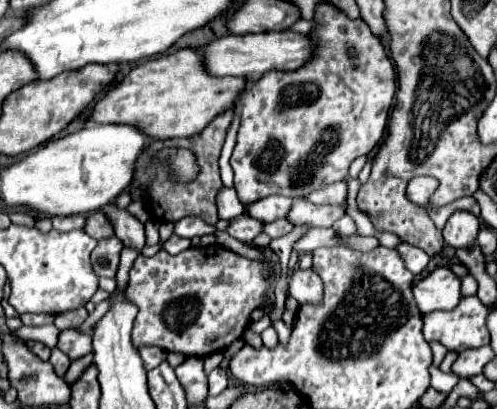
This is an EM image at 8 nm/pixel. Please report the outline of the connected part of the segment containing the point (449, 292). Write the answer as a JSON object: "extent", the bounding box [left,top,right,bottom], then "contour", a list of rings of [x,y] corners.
{"extent":[413,266,461,314],"contour":[[[441,266],[413,286],[417,306],[423,314],[453,310],[461,300],[461,278],[451,268]]]}

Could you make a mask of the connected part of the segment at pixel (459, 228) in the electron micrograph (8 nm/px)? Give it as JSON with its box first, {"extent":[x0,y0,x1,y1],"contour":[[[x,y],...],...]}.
{"extent":[443,210,479,248],"contour":[[[455,210],[443,228],[443,238],[453,248],[471,246],[479,232],[479,220],[467,210]]]}

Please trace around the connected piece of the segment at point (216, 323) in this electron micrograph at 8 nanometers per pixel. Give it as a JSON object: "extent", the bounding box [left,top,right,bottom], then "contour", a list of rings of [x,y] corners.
{"extent":[125,244,271,358],"contour":[[[219,244],[191,246],[177,256],[171,256],[165,250],[159,250],[151,258],[139,254],[129,272],[129,288],[125,290],[125,296],[139,308],[131,342],[137,350],[141,346],[157,346],[165,352],[179,352],[183,356],[199,358],[221,352],[233,340],[243,336],[243,330],[249,324],[249,314],[263,304],[269,286],[271,284],[267,284],[261,276],[261,264],[257,260],[249,260]]]}

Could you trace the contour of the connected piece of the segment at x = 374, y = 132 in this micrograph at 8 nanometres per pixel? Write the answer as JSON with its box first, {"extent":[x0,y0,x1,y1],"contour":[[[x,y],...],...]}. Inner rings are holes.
{"extent":[231,2,395,206],"contour":[[[329,2],[317,4],[313,22],[315,28],[309,38],[317,44],[317,54],[313,52],[313,58],[299,70],[271,70],[263,74],[239,96],[241,126],[231,156],[231,168],[235,174],[235,190],[243,206],[271,194],[303,198],[329,182],[345,180],[351,162],[361,154],[369,154],[377,146],[379,138],[383,138],[389,108],[395,96],[395,70],[385,54],[385,48],[361,18],[351,20],[345,12]],[[351,50],[355,50],[355,56],[349,54]]]}

